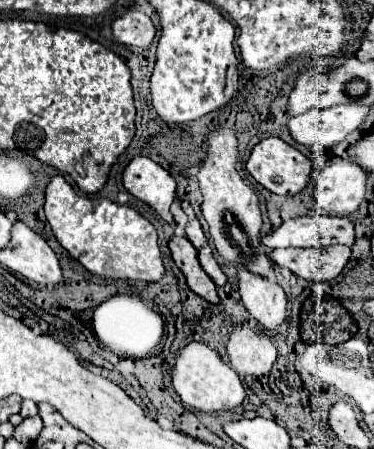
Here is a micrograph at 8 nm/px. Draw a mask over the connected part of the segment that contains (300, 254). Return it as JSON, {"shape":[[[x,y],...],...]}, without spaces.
{"shape":[[[348,246],[326,248],[276,248],[268,252],[270,260],[288,268],[298,278],[310,282],[326,282],[336,278],[350,260]]]}

